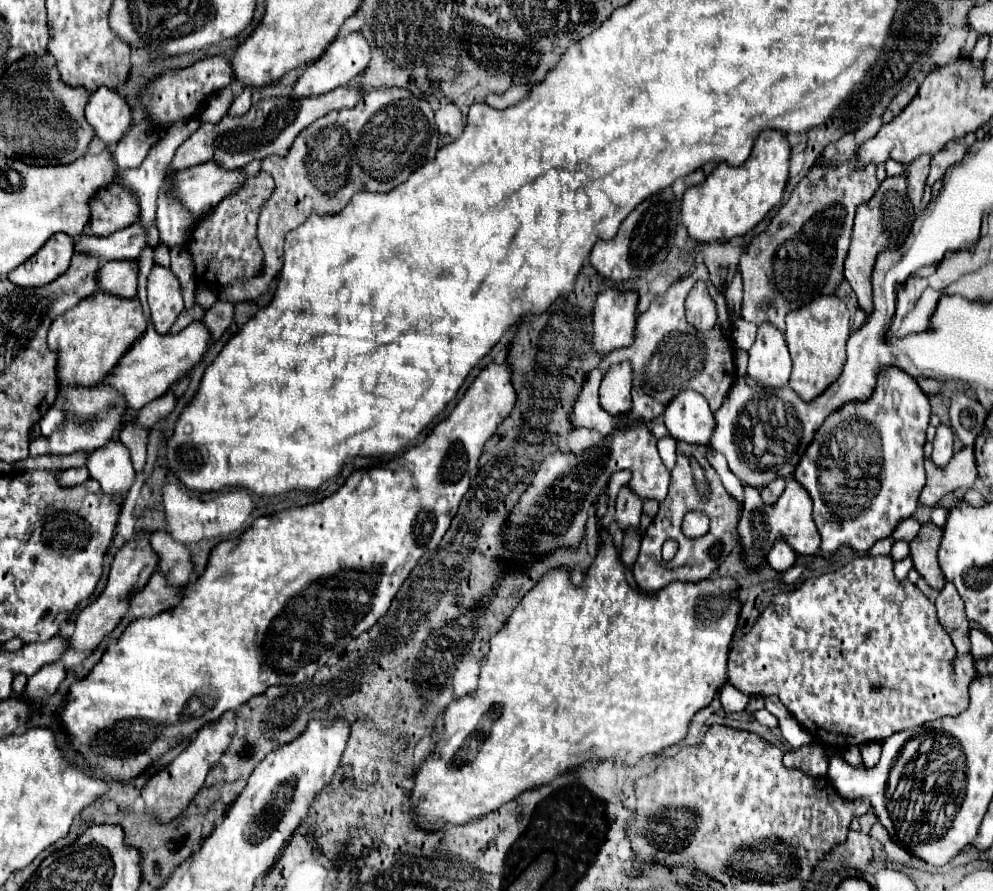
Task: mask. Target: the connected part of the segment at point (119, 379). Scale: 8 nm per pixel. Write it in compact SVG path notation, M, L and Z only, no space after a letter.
M144 248L136 262L140 266L137 297L142 305L142 310L144 310L148 326L146 326L144 334L136 340L136 344L132 344L132 348L120 358L120 362L114 366L114 370L102 380L104 386L110 386L116 392L120 392L120 398L124 400L128 412L138 412L148 402L162 396L180 376L188 374L202 360L202 356L206 354L206 346L208 346L208 340L210 340L210 334L208 334L208 330L204 328L202 322L192 322L180 334L158 334L152 328L152 320L150 320L152 316L150 316L150 308L148 308L146 284L150 268L156 266L154 250Z

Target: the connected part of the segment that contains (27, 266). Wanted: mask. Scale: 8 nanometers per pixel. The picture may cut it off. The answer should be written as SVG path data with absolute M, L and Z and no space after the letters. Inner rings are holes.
M54 234L30 260L8 274L18 286L44 286L64 274L74 256L74 238L68 234Z

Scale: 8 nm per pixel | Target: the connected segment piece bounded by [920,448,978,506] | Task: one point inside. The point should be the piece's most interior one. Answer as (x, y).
(960, 473)

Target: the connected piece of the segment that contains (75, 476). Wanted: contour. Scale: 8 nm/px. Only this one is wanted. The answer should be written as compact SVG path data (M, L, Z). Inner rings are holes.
M70 468L70 470L62 472L60 484L62 486L76 486L76 484L82 484L86 478L90 478L86 468Z

